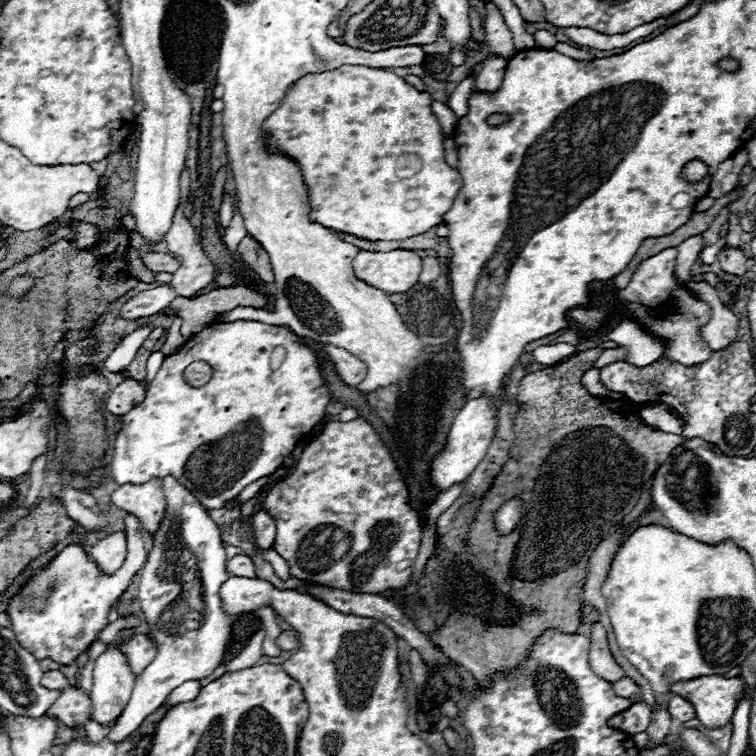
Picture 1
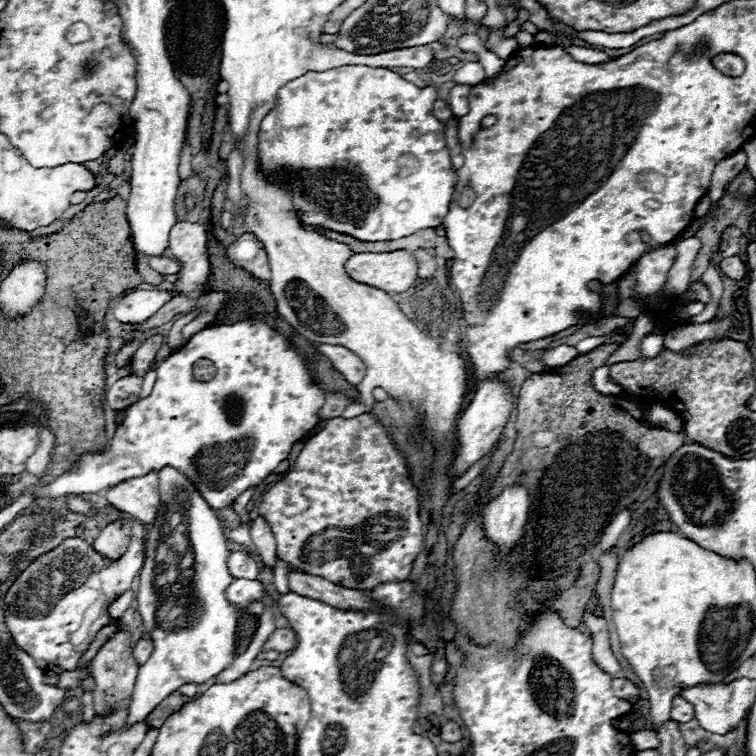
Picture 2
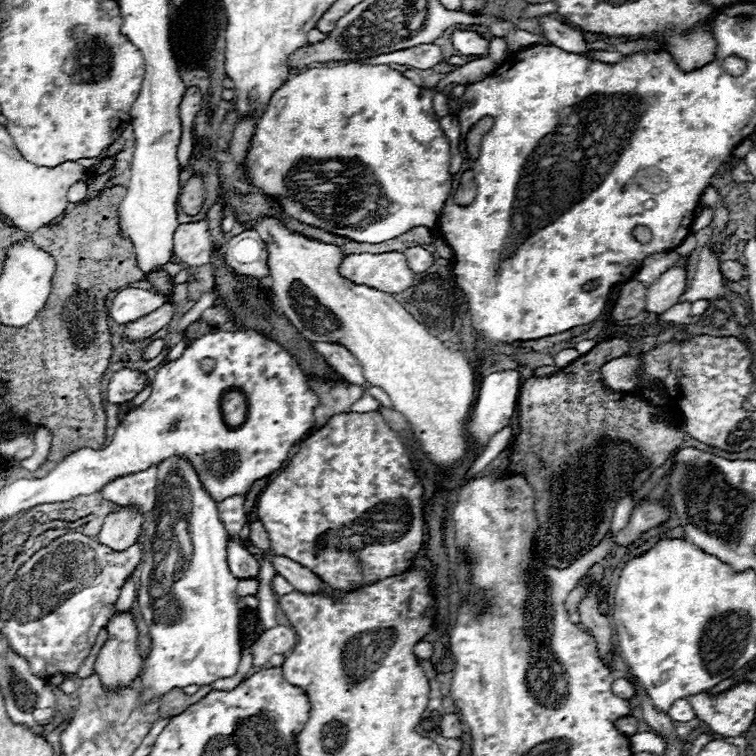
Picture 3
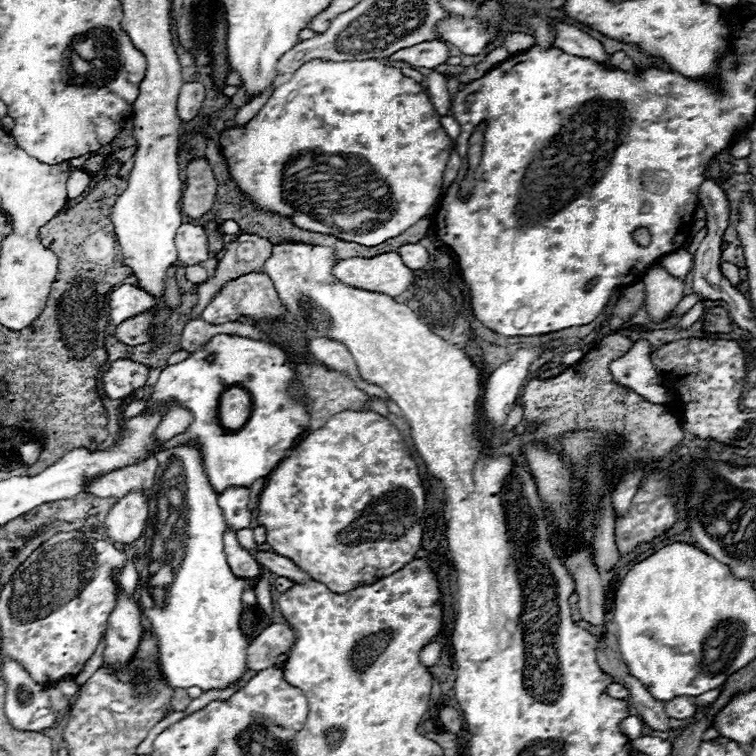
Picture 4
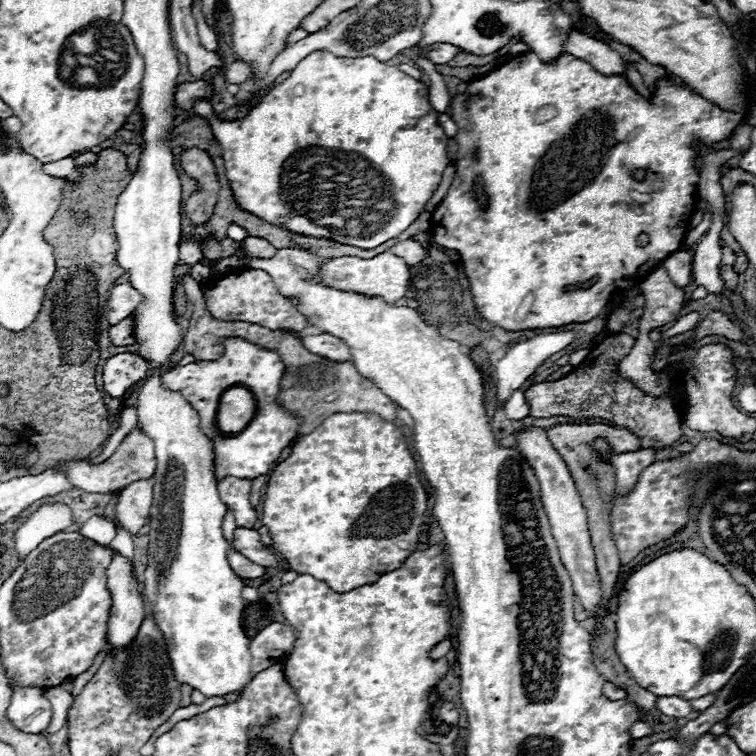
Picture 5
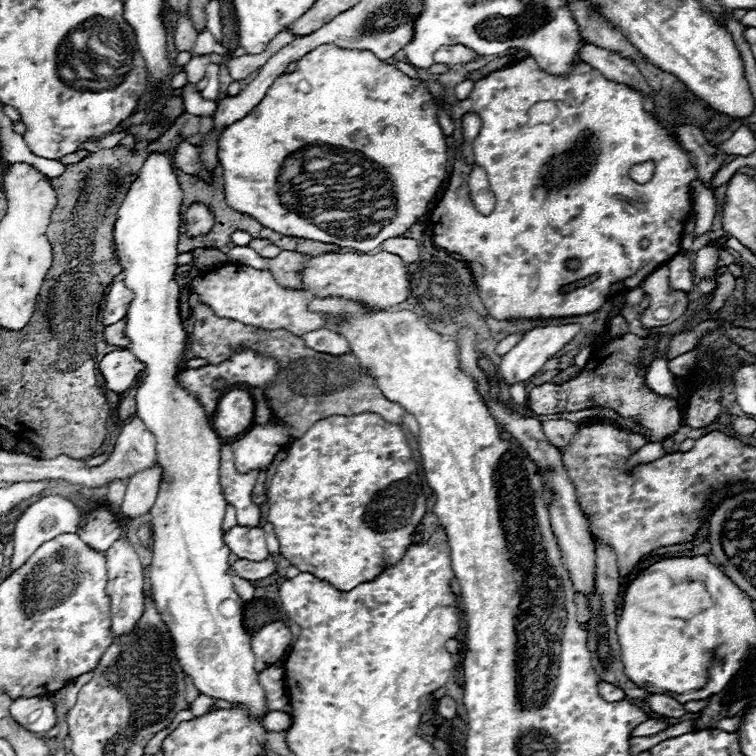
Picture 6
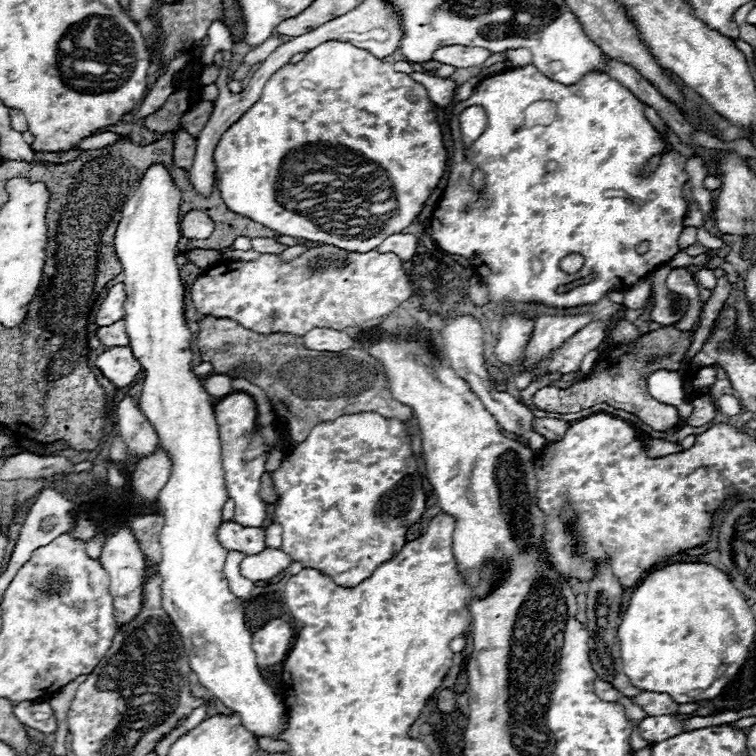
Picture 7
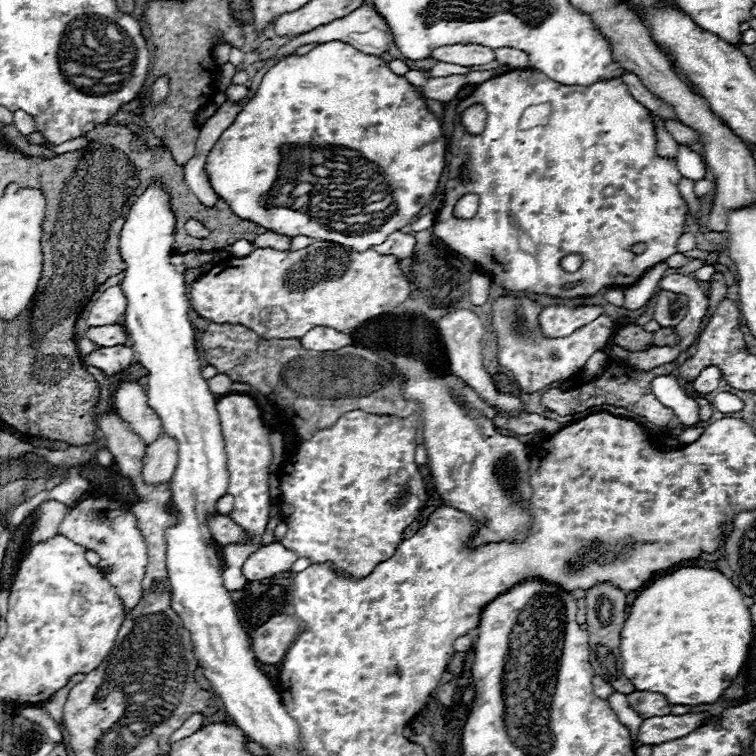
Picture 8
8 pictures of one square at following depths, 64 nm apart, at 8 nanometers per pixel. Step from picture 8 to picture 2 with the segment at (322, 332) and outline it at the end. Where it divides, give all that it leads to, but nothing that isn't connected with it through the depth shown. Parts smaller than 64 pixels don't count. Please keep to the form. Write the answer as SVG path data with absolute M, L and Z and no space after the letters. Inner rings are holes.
M320 344L318 350L332 362L332 366L344 376L346 382L350 382L352 386L362 382L366 366L354 352L342 348L342 346L332 346L332 344Z

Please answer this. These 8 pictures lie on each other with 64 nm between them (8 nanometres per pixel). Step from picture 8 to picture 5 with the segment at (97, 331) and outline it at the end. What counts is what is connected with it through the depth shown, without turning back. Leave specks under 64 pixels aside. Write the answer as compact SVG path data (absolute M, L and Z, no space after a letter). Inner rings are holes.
M130 316L128 320L122 320L120 324L112 326L110 328L110 338L116 346L132 346L136 344L136 338L134 338L134 318Z

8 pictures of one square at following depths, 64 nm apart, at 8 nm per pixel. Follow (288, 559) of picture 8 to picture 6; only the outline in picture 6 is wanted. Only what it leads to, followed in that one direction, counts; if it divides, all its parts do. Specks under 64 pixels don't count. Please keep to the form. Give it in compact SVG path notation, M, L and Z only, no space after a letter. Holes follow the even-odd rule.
M270 556L264 562L252 562L252 560L246 560L246 558L238 558L234 562L234 572L240 578L246 578L246 580L262 580L262 578L270 576L274 572L274 568L276 568L274 556Z

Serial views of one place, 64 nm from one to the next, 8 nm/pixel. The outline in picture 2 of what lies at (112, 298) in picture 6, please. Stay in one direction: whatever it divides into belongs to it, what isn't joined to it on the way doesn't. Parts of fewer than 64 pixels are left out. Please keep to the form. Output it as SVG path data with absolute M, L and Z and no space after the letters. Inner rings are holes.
M136 290L124 294L112 308L114 318L120 322L144 322L154 316L168 300L174 298L174 292L168 290Z

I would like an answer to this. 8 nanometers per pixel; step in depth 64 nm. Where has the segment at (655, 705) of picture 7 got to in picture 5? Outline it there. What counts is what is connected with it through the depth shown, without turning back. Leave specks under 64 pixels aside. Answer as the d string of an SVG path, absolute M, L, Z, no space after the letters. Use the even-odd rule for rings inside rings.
M664 696L664 698L658 698L656 700L656 708L660 708L660 712L664 716L672 716L672 718L684 718L688 716L692 710L690 702L680 698L680 696Z

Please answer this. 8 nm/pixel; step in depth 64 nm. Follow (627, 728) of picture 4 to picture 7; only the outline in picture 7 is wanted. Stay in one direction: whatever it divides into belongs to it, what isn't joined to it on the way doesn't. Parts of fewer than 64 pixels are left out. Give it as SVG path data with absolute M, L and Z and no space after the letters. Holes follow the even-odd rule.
M648 716L640 722L640 736L648 742L662 742L682 732L682 722L678 716Z

